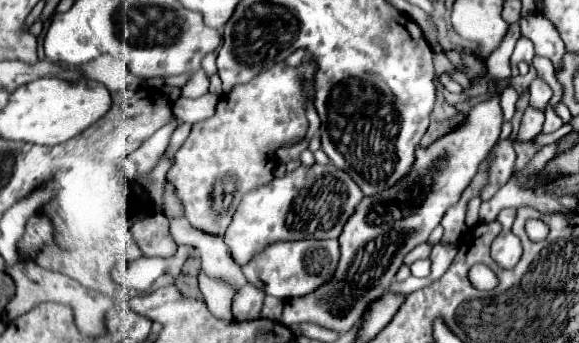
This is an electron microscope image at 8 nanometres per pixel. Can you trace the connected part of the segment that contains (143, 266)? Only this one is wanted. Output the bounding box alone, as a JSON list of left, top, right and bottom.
[111,245,191,293]

